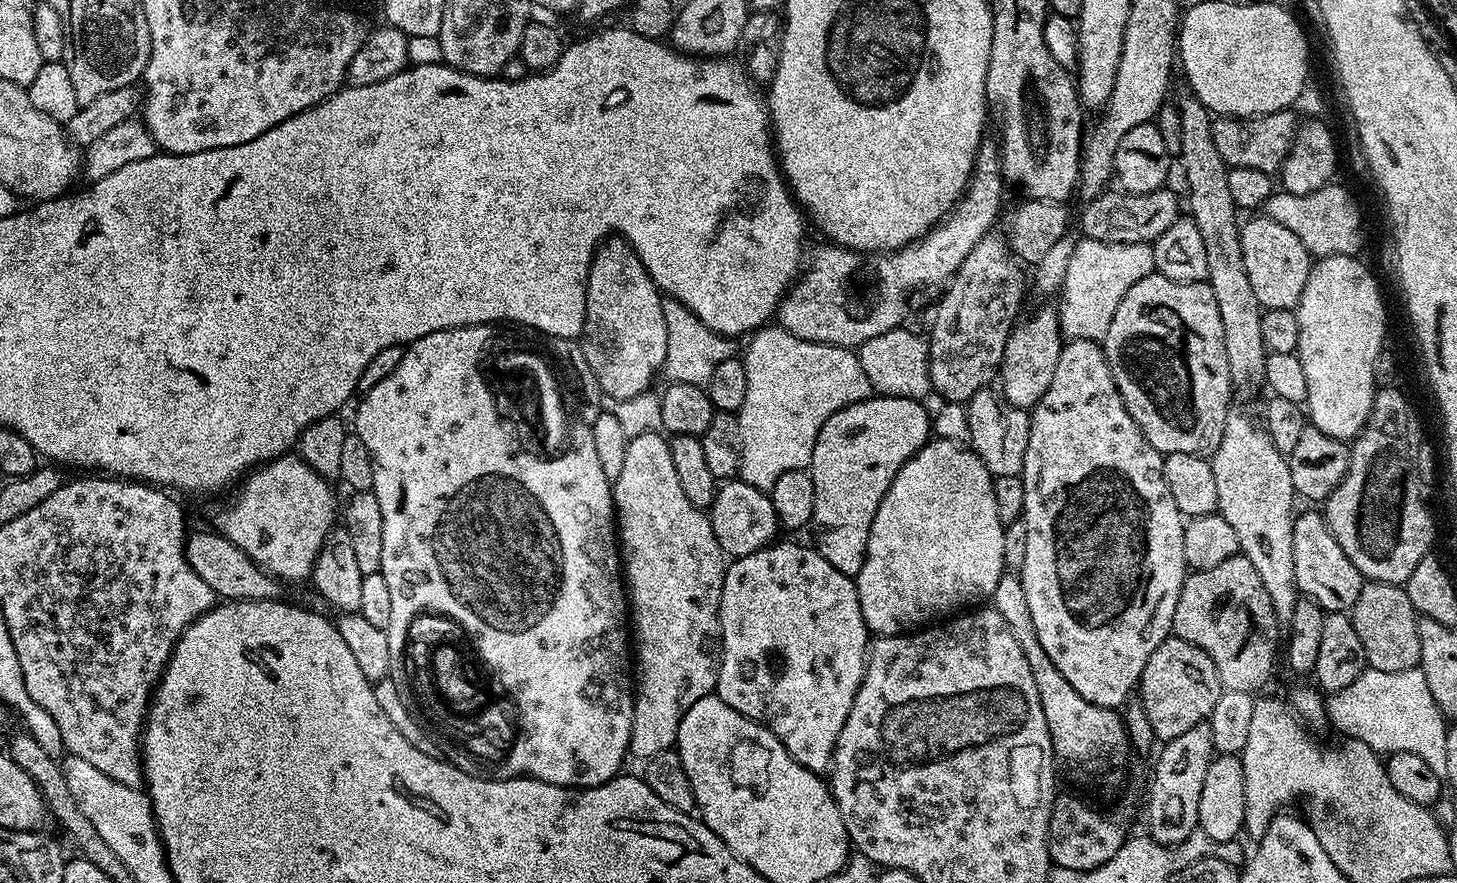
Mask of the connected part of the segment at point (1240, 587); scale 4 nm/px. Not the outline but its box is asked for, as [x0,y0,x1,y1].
[1172,554,1282,694]

